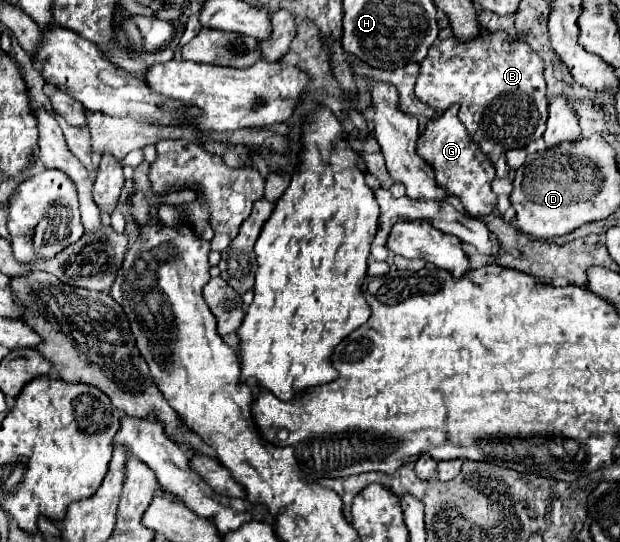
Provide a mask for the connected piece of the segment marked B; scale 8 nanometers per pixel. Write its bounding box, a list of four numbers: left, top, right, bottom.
[416,18,548,160]

